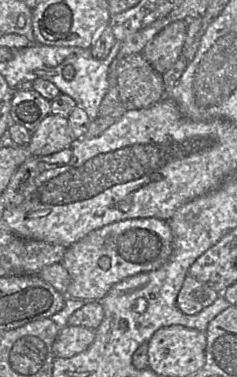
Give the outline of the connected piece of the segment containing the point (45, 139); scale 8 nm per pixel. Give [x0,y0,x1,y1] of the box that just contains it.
[28,113,75,156]

